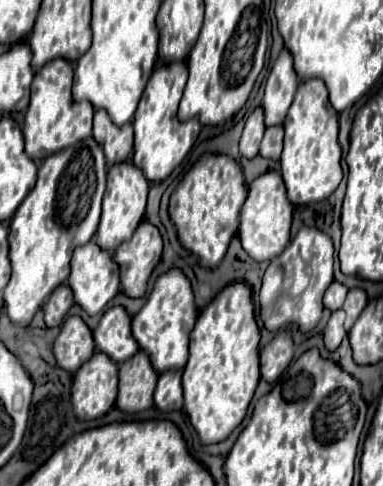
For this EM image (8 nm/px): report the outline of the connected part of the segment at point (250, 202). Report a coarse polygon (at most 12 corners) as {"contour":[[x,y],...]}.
{"contour":[[282,176],[248,186],[238,236],[250,258],[278,256],[294,206]]}

